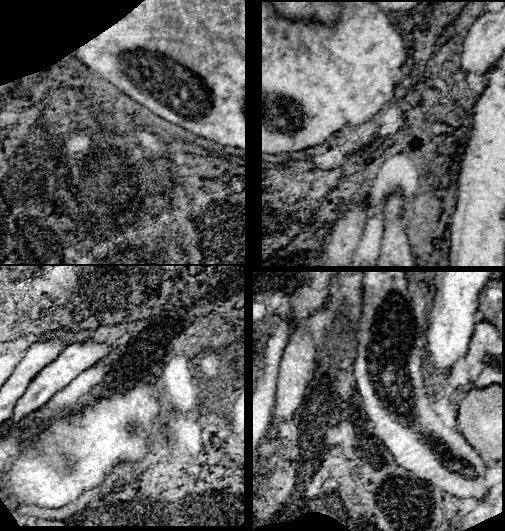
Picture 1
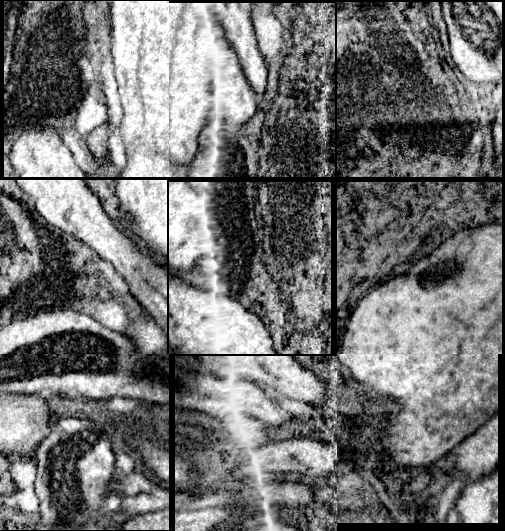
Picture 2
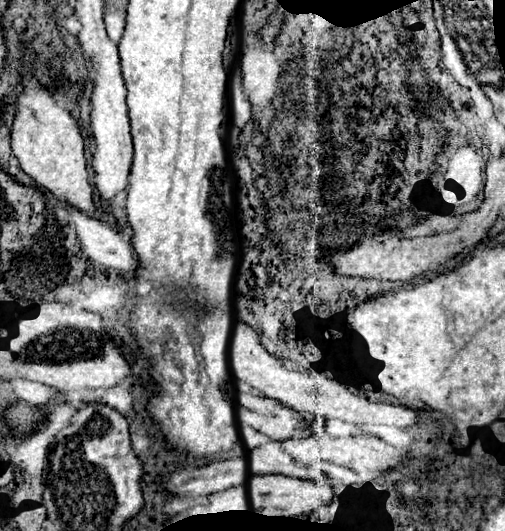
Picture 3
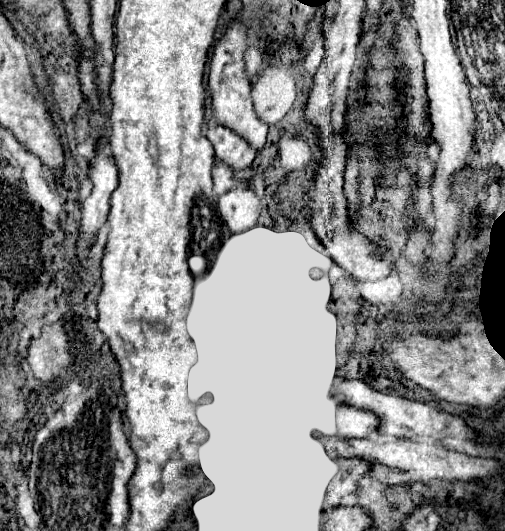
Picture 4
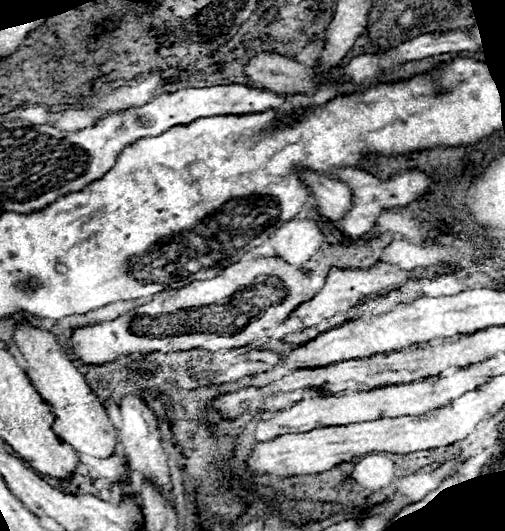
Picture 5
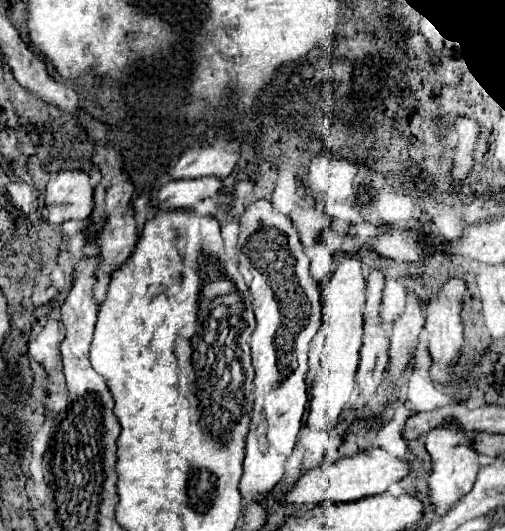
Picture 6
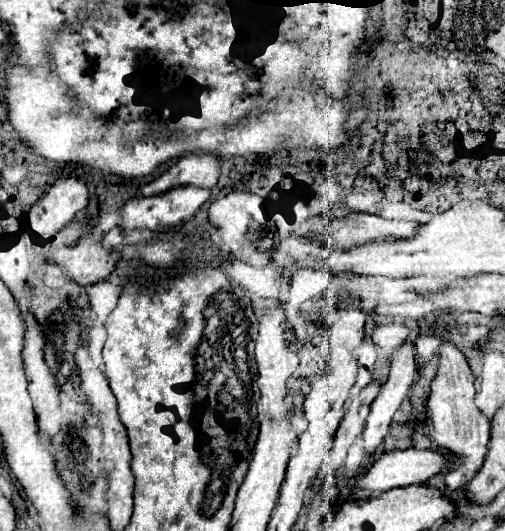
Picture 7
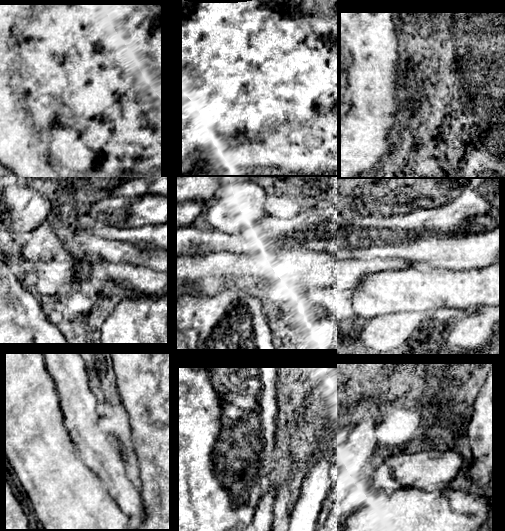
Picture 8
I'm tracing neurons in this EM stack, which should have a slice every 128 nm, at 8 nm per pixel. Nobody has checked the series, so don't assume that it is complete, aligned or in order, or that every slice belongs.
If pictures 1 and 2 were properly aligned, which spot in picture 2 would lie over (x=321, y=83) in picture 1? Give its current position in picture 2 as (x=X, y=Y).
(x=384, y=384)

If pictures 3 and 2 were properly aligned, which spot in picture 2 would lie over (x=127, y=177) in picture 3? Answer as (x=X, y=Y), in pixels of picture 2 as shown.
(x=112, y=186)

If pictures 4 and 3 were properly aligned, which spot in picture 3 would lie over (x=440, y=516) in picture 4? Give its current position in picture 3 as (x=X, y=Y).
(x=433, y=516)

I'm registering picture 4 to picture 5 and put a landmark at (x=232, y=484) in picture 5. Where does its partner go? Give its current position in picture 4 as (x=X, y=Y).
(x=453, y=356)

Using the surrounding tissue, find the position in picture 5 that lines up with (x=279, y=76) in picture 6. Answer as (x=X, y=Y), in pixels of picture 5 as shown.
(x=440, y=229)

